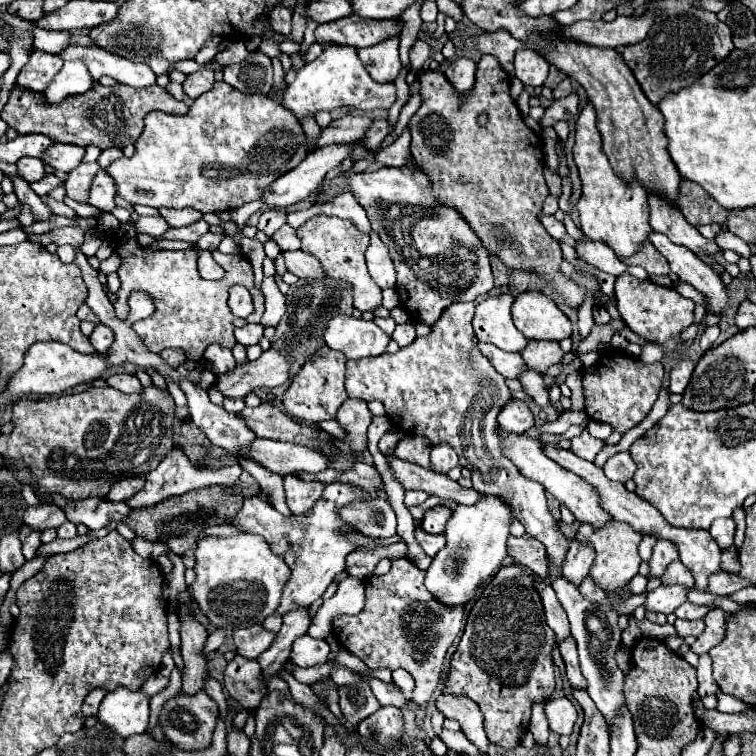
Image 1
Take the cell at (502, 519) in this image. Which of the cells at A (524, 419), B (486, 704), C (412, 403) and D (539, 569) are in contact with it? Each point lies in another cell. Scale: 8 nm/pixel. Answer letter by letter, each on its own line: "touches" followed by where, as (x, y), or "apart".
A: apart
B: touches (493, 576)
C: touches (504, 500)
D: touches (506, 544)

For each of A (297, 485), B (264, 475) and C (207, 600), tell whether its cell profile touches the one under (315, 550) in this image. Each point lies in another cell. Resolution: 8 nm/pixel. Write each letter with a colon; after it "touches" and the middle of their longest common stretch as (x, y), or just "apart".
A: touches (313, 505)
B: touches (273, 506)
C: touches (278, 556)

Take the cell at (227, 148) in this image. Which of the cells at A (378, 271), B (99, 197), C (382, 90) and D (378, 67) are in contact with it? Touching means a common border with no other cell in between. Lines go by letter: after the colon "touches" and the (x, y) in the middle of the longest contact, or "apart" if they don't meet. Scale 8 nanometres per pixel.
A: apart
B: touches (111, 180)
C: touches (291, 112)
D: apart

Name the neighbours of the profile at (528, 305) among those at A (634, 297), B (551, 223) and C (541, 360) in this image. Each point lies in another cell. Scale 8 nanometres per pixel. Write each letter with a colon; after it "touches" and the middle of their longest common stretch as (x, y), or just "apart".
A: apart
B: apart
C: touches (543, 339)

